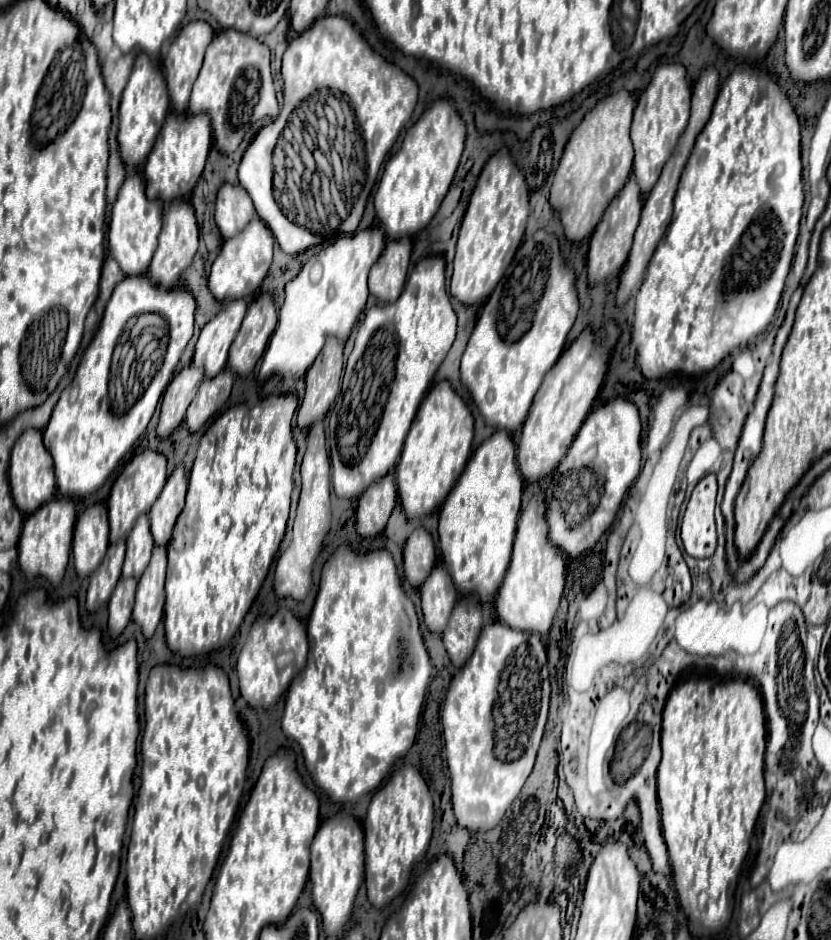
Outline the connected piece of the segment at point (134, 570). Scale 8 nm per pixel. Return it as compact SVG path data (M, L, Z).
M142 513L128 539L126 539L126 557L122 565L122 577L140 577L140 573L148 565L148 557L152 553L152 535L150 535L150 523L148 523L148 513Z

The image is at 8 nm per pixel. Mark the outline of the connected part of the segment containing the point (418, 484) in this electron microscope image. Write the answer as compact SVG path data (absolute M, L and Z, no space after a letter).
M448 381L436 383L422 399L396 467L402 509L410 519L436 511L460 477L472 451L474 419L462 397Z

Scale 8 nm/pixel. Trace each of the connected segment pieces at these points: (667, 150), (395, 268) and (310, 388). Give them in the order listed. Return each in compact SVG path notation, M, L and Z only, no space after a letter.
M680 63L658 65L648 87L638 97L632 123L632 143L634 143L634 177L644 195L650 193L658 181L660 169L670 157L678 137L684 133L690 117L690 81L686 79L686 69Z
M400 237L396 241L386 243L384 253L372 265L368 275L368 291L372 297L388 303L400 297L406 281L410 251L412 251L410 237Z
M330 337L324 349L306 373L306 395L298 411L298 427L310 427L316 419L324 419L330 403L340 391L344 371L344 341Z

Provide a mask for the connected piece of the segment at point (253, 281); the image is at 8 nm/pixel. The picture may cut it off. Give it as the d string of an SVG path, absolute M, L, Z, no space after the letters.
M254 217L232 239L224 239L222 249L212 263L212 271L208 277L208 287L210 287L212 295L218 301L222 301L222 299L232 301L232 299L240 299L244 295L252 295L268 273L268 267L272 263L272 247L274 247L274 237L272 237L270 229L264 225L264 221L260 221L258 217Z

